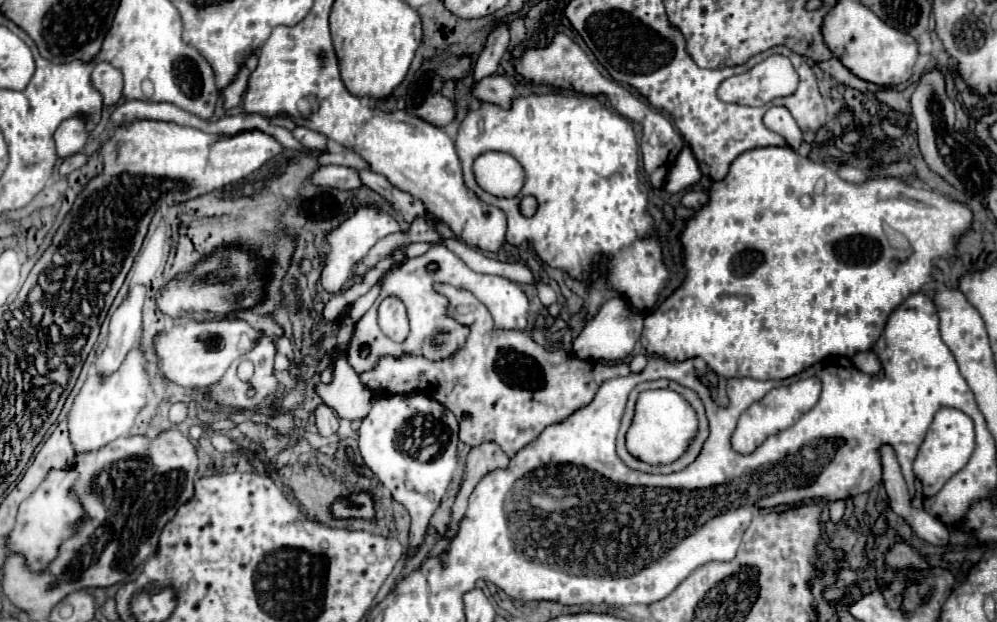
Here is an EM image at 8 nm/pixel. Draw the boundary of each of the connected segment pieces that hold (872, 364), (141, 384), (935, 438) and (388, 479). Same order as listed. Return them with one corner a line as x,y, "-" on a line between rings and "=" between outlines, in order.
863,351
853,357
853,363
859,371
867,373
867,375
877,375
881,371
881,363
879,363
879,357
873,353
873,351
=
137,343
135,349
127,355
125,363
111,377
101,379
101,375
91,375
85,381
67,415
67,425
69,425
71,445
75,447
75,455
87,451
99,451
99,447
105,447
107,443
129,433
137,413
147,401
149,379
143,365
145,365
145,357
141,353
141,345
=
949,407
941,409
935,415
913,463
913,471
922,482
924,496
934,496
951,475
955,475
959,469
965,467
971,453
973,453
973,421
963,411
=
425,395
383,397
359,427
359,453
365,465
411,515
411,547
423,541
427,523
451,483
457,467
457,431
455,415

